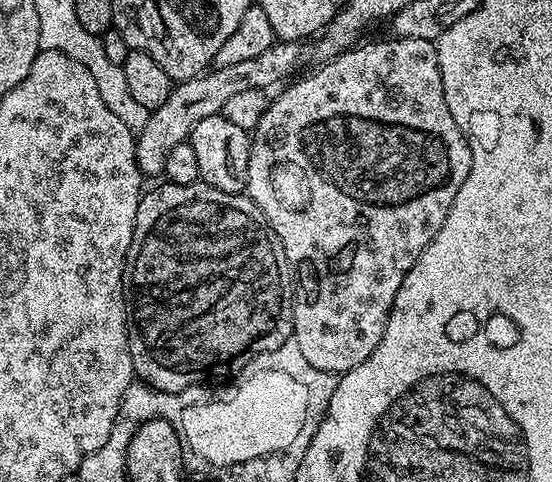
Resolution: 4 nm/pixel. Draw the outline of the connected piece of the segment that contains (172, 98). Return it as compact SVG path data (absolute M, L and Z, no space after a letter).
M277 40L255 58L246 58L243 62L235 62L232 66L222 68L213 66L195 78L174 83L167 102L151 112L147 118L147 126L136 133L135 158L142 177L160 177L164 173L169 151L186 143L191 130L195 130L195 126L198 122L203 122L203 118L220 114L223 106L227 106L227 98L240 94L242 90L273 90L284 85L294 75L292 72L301 60L301 48L300 43L292 40Z

